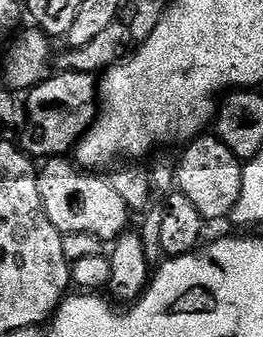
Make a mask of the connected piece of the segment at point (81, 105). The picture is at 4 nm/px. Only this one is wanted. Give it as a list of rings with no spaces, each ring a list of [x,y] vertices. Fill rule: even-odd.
[[[60,70],[58,74],[44,79],[25,95],[25,118],[17,131],[17,146],[36,161],[66,156],[95,124],[101,106],[99,83],[92,72]]]

